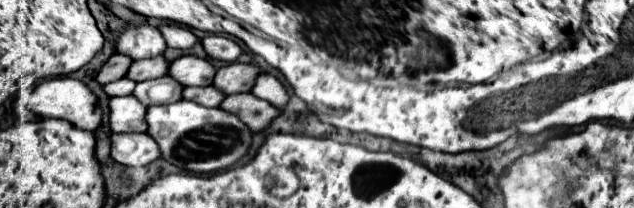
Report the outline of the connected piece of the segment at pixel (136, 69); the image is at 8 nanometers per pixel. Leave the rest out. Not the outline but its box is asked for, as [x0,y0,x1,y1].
[128,55,170,81]

